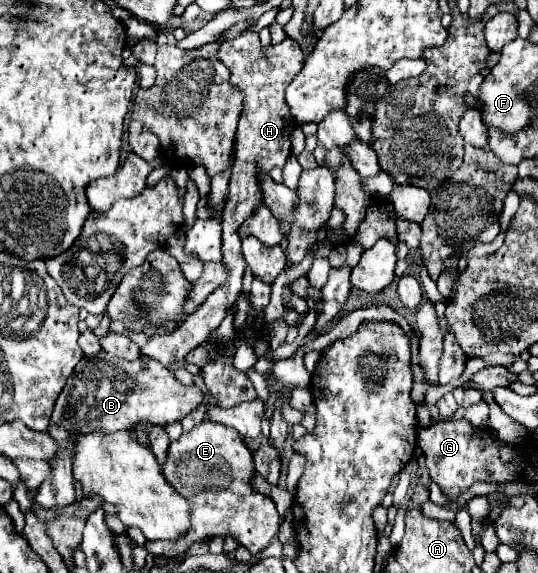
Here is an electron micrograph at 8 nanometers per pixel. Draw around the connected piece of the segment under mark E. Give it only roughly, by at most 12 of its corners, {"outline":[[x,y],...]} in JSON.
{"outline":[[203,421],[169,445],[163,477],[191,509],[173,557],[231,535],[251,555],[281,519],[253,491],[253,455],[235,429]]}

